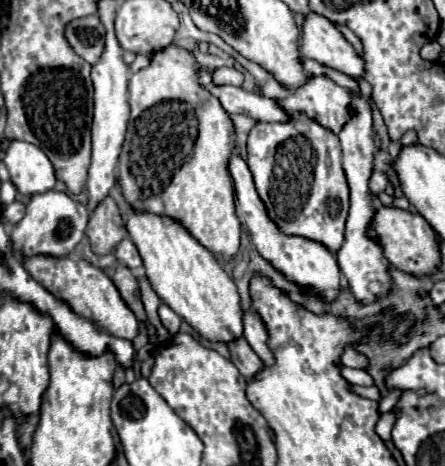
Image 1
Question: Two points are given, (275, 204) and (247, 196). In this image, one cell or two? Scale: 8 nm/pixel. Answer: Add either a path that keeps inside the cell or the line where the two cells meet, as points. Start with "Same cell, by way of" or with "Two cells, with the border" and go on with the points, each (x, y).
Two cells, with the border (250, 169), (254, 177), (258, 196), (260, 196), (260, 200), (264, 203), (268, 218), (281, 231)

